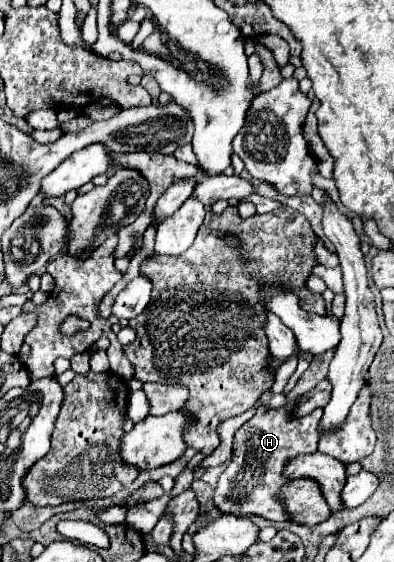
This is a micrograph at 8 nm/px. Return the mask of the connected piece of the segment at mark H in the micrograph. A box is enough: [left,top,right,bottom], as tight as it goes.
[214,399,322,521]

